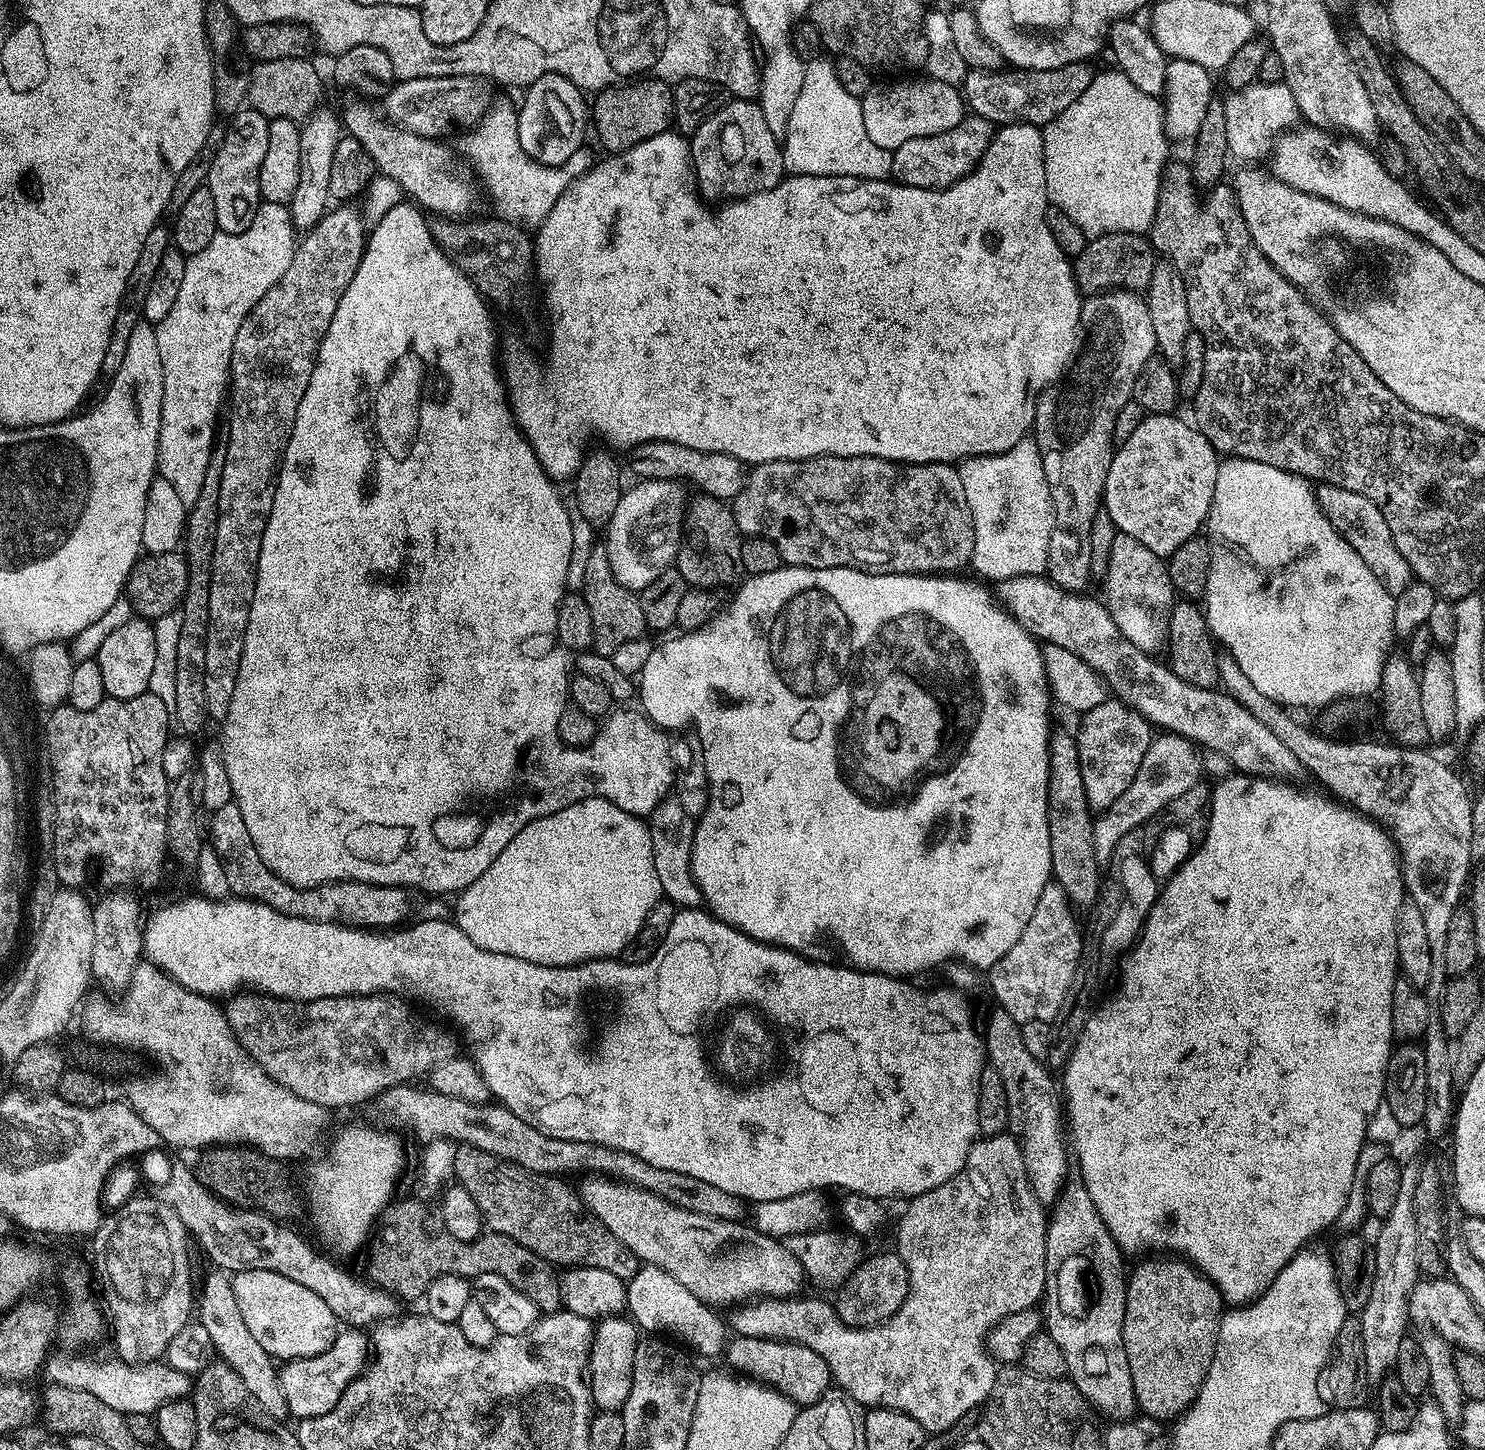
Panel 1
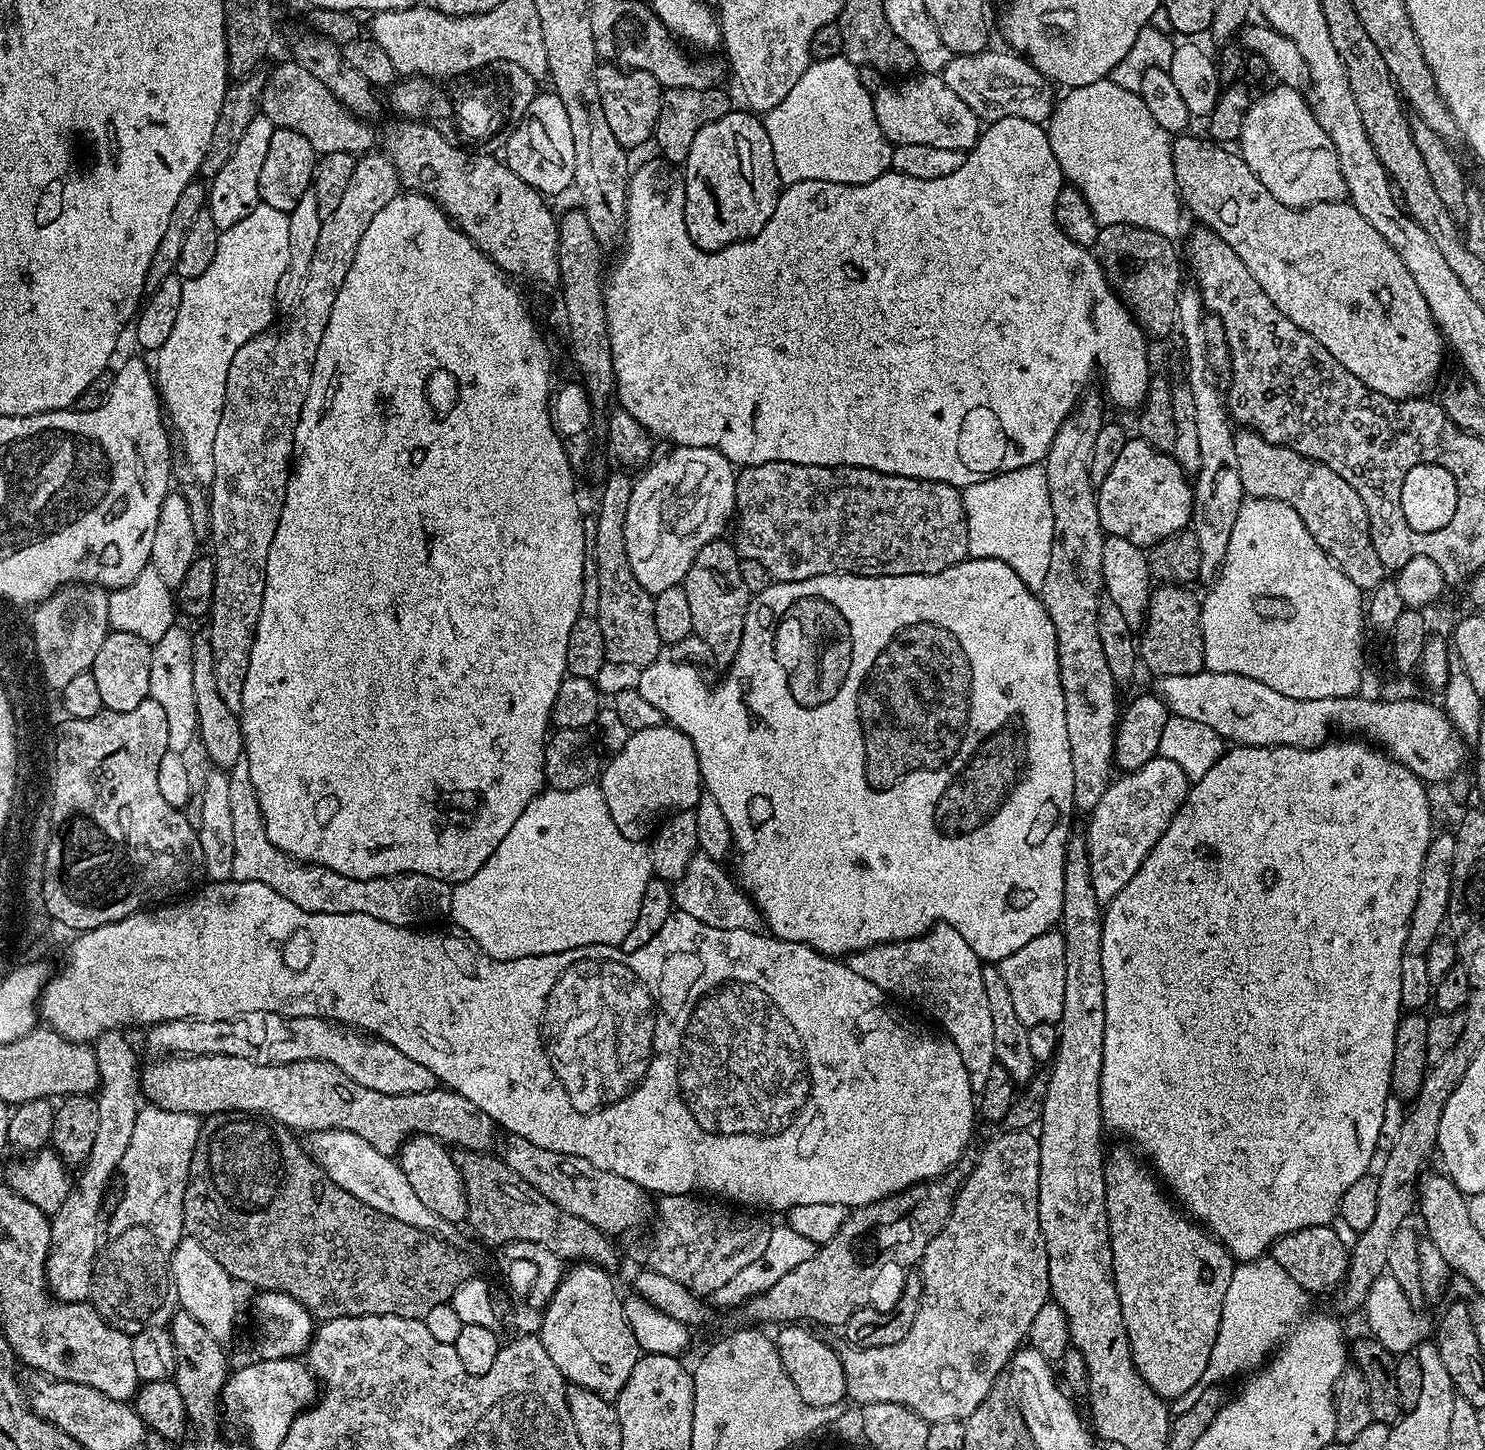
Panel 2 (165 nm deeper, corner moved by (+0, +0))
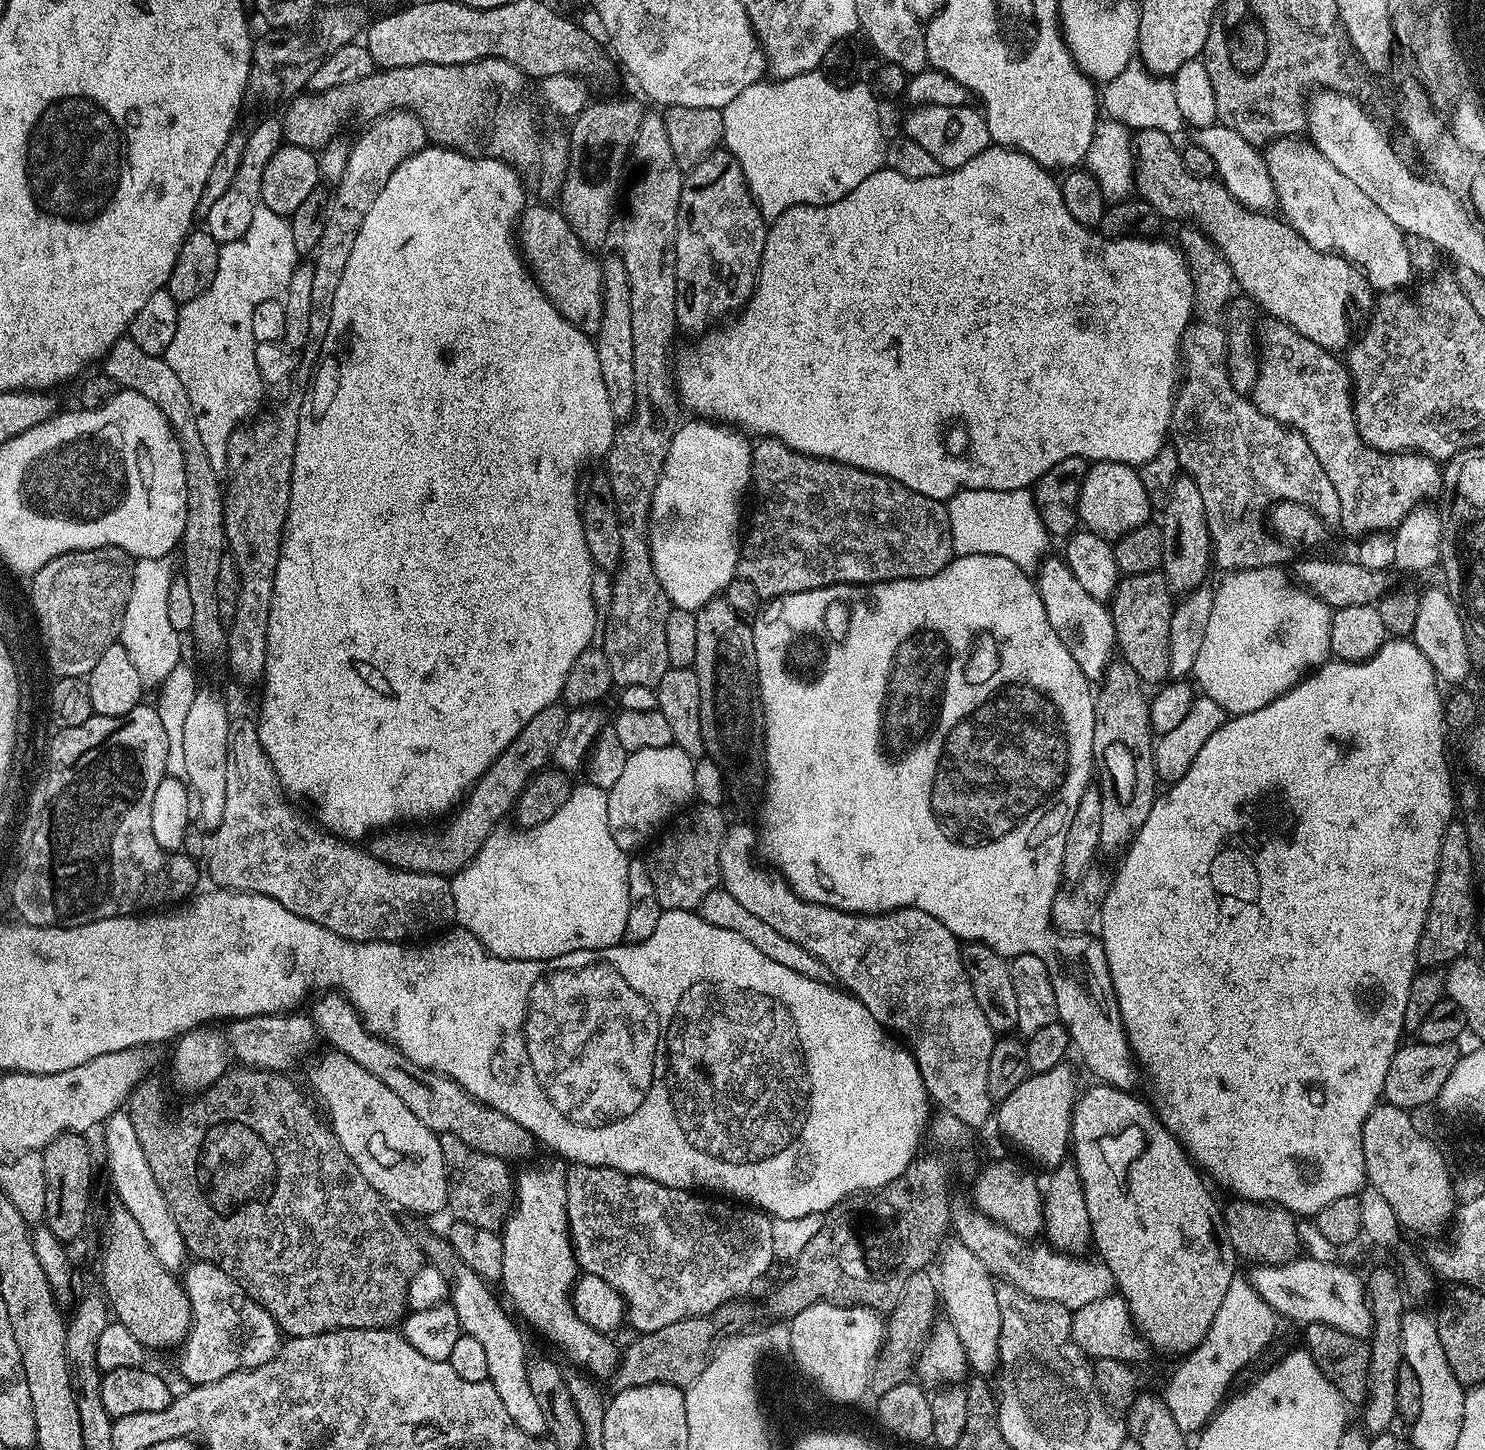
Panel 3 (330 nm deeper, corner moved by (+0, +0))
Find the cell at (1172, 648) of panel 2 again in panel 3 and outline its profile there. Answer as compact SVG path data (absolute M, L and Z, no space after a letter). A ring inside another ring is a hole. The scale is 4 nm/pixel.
M1160 570L1138 573L1137 576L1125 575L1116 585L1116 593L1110 601L1119 655L1130 666L1134 666L1134 674L1138 674L1145 685L1159 686L1169 679L1173 607L1174 593Z

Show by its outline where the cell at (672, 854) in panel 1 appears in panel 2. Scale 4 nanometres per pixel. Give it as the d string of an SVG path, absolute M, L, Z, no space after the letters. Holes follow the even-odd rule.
M697 851L696 856L690 858L690 864L686 866L680 879L671 885L675 911L690 914L690 918L698 918L698 922L706 922L706 926L718 926L718 930L760 932L760 911L743 887L733 877L732 881L720 868L723 868L721 861Z

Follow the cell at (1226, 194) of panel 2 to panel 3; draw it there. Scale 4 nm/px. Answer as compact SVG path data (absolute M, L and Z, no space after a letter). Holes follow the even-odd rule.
M1139 130L1135 133L1134 188L1138 193L1139 199L1150 202L1150 206L1154 206L1154 210L1158 210L1158 214L1165 221L1184 220L1180 222L1191 222L1193 225L1203 228L1207 236L1216 243L1217 250L1226 258L1226 262L1232 271L1233 281L1238 285L1239 291L1247 296L1253 304L1263 309L1263 311L1265 308L1265 310L1268 311L1267 315L1271 317L1271 319L1281 320L1282 323L1290 325L1294 330L1298 330L1298 334L1310 338L1310 342L1314 342L1323 348L1329 350L1337 350L1336 348L1341 348L1341 350L1347 349L1350 344L1350 337L1348 338L1348 335L1352 332L1352 304L1356 308L1365 308L1365 310L1371 309L1374 304L1374 292L1369 285L1368 277L1365 276L1355 264L1351 264L1350 261L1344 259L1342 256L1337 256L1335 252L1319 252L1318 250L1314 250L1314 246L1310 246L1310 242L1306 242L1300 237L1283 219L1277 218L1277 220L1275 220L1275 215L1266 212L1255 212L1246 206L1242 206L1224 189L1219 179L1209 178L1207 180L1200 180L1194 174L1190 174L1190 170L1186 170L1186 166L1184 165L1184 157L1181 149L1179 147L1176 149L1176 144L1172 140L1175 139L1173 139L1169 133L1163 132L1162 130Z

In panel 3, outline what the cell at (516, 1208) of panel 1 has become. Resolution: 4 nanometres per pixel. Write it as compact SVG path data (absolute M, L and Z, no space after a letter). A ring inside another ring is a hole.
M439 1133L440 1145L442 1146L442 1158L448 1164L448 1207L449 1213L453 1212L453 1217L462 1222L470 1222L470 1226L482 1226L493 1230L499 1229L507 1218L509 1212L512 1211L514 1203L514 1172L509 1161L500 1160L496 1156L490 1154L482 1154L478 1150L474 1150L470 1146L466 1146L466 1142L462 1142L462 1138L458 1138L454 1134Z

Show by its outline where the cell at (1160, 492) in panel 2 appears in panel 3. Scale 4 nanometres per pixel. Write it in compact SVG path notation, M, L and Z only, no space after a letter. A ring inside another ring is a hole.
M1098 460L1089 467L1080 484L1076 510L1079 523L1087 531L1103 536L1109 542L1115 542L1127 532L1149 523L1151 516L1148 515L1154 511L1154 505L1148 499L1139 471L1133 465Z

